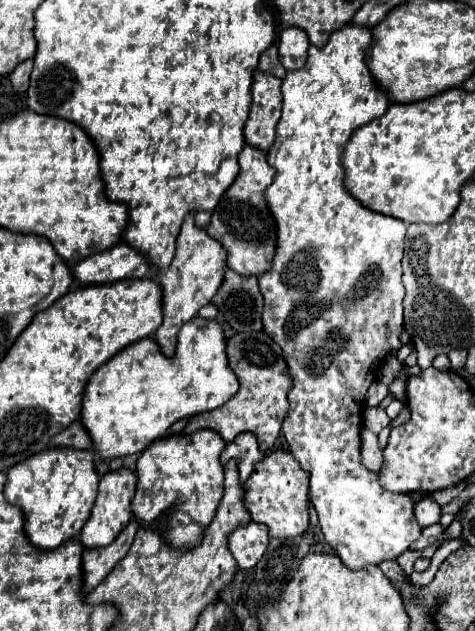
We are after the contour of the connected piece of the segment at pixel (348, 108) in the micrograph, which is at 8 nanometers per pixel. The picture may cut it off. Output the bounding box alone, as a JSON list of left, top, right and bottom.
[258,24,420,570]

